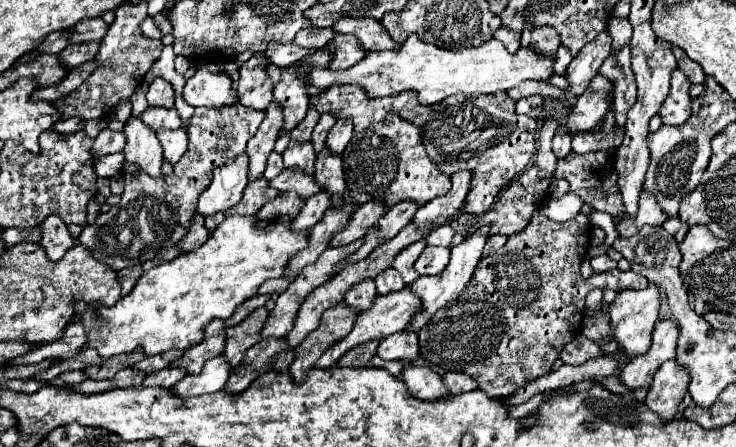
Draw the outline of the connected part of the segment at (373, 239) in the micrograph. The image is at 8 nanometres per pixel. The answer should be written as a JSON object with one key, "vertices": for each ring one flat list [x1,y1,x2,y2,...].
{"vertices":[[400,202,398,206,392,206,388,210,388,214,384,214,380,218,380,222,370,228,362,250,358,250,358,254,354,254,354,258,346,258,346,262,342,262,342,266,346,266,348,262,356,262,356,260,366,258,366,254,370,254,370,250,374,250,380,244,384,244,386,240,394,238,408,222,412,222,418,208,420,208,418,202]]}

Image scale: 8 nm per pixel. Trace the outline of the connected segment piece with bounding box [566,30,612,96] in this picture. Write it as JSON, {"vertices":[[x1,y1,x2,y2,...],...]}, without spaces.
{"vertices":[[606,30,600,32,594,42,588,42,582,48,582,52,578,52,578,56,570,62,566,72,566,80,570,82,572,94,580,96,586,90,586,86,598,74,598,68,610,56,610,52,612,52,612,38]]}

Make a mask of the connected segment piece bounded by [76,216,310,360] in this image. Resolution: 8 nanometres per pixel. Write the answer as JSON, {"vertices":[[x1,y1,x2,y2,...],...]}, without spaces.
{"vertices":[[256,216,226,218,210,234,206,244,202,244,198,250,174,258,174,262,164,262,162,266,156,266,154,270,150,270,150,274,144,274,138,280,138,286,134,286,134,290,128,296,120,298,112,308,104,308,104,314,102,310,94,310,84,302,78,302,76,320,82,320,88,332,88,346,96,348,100,356,108,360,116,354,130,354,136,348,144,350,146,356,154,356,172,348,186,350,200,344,204,340,204,328,214,318,230,318,244,300,252,298,258,292,262,282,270,278,282,278,288,260,308,246,310,232,294,232,292,220,288,218,276,218,266,228,258,228,258,222,260,220]]}

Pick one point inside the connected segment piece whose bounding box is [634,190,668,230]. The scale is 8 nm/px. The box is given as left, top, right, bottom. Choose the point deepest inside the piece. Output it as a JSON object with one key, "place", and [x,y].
{"place":[649,212]}

